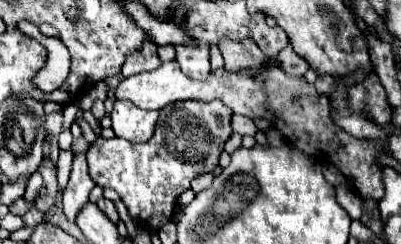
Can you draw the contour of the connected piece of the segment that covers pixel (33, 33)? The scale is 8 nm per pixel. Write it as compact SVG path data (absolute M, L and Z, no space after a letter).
M22 21L18 25L28 38L38 40L48 51L46 64L44 64L44 68L40 68L40 70L34 74L32 84L34 84L38 90L42 90L44 94L50 94L50 92L54 92L56 88L60 88L62 82L66 80L66 76L68 76L68 72L70 72L70 54L68 54L66 46L64 46L59 39L42 36L40 30L38 30L34 24L26 24L26 21Z

